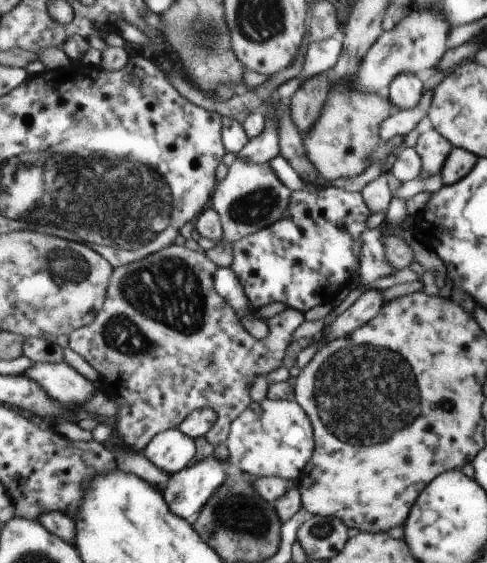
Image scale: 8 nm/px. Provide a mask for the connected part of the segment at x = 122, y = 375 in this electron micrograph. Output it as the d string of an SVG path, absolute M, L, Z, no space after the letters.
M170 244L167 248L163 248L159 252L152 253L151 256L145 256L137 261L125 264L124 266L115 266L112 268L112 278L109 280L107 287L107 295L105 296L103 307L97 316L93 319L91 324L78 328L76 331L70 332L68 336L68 347L78 354L97 371L97 374L103 377L103 380L109 382L108 394L117 406L117 416L115 416L115 431L121 438L121 442L133 450L135 453L140 453L149 443L153 436L163 432L168 428L178 428L183 422L185 416L189 415L191 410L199 408L211 408L215 412L215 424L211 430L205 434L205 440L215 447L221 442L227 443L228 432L231 430L231 424L235 421L237 415L243 412L249 406L251 398L249 398L249 386L257 376L264 376L273 372L276 368L282 366L282 358L285 354L287 345L291 342L293 332L306 320L305 315L302 315L297 310L287 307L285 310L279 312L275 316L268 318L266 325L268 326L268 335L261 340L257 340L244 328L241 328L237 316L231 306L225 302L224 297L220 295L215 289L215 266L209 262L209 259L204 253L195 252L187 249L184 245L178 246L177 244Z

